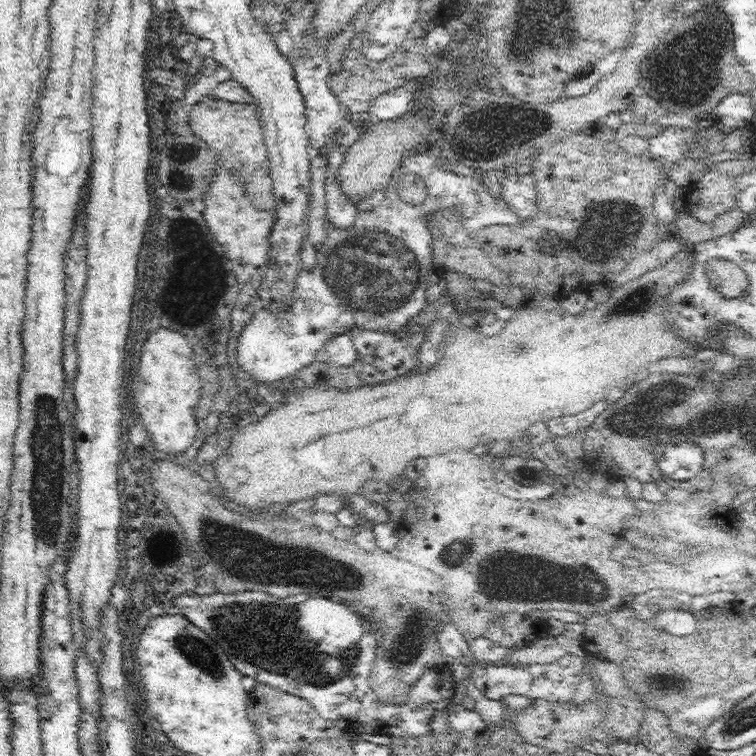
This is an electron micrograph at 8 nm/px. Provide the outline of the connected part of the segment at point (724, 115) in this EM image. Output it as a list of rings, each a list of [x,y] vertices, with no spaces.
[[[738,93],[728,94],[712,110],[723,132],[730,132],[734,128],[747,124],[753,117],[753,112],[750,95],[746,96]]]

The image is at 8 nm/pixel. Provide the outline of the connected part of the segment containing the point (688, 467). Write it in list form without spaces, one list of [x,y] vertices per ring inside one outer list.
[[[662,443],[653,448],[661,473],[671,479],[697,475],[704,468],[702,447],[694,443]]]

